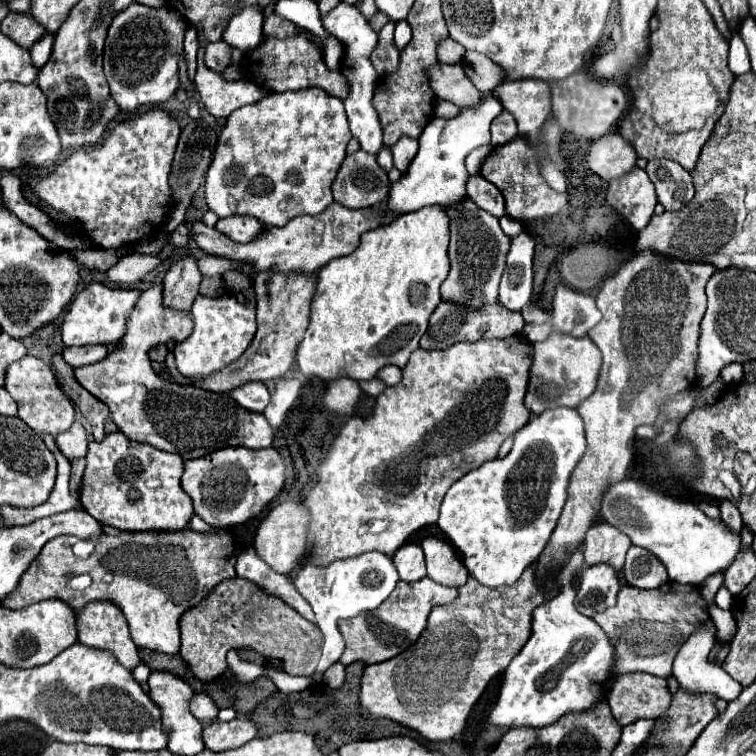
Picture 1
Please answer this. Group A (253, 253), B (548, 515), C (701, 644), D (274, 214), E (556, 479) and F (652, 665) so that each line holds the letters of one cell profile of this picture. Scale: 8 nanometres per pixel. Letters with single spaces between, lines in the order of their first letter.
A
B E
C
D
F

